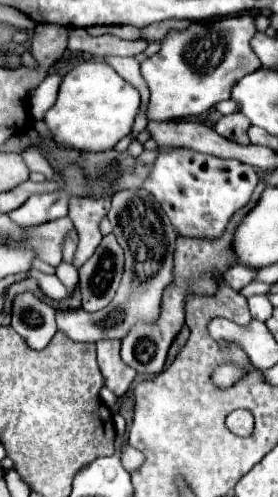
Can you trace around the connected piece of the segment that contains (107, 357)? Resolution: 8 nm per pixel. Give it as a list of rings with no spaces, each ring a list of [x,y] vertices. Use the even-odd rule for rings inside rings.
[[[102,339],[96,343],[96,347],[98,347],[98,365],[104,375],[106,387],[112,389],[118,397],[122,397],[136,379],[136,371],[120,359],[118,339]]]

